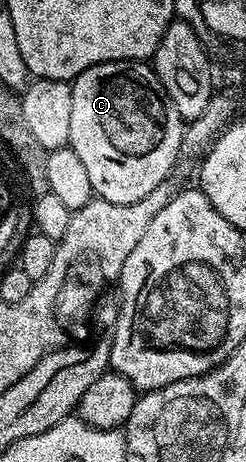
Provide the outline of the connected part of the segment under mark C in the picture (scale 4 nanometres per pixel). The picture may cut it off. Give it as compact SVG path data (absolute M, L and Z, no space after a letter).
M107 61L82 71L71 82L70 139L68 145L82 159L90 175L90 187L101 201L138 203L158 183L169 180L176 161L181 160L180 144L185 122L180 120L170 95L162 87L155 69L144 61Z

